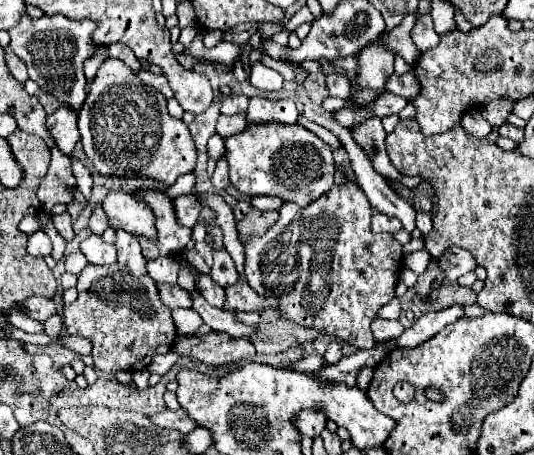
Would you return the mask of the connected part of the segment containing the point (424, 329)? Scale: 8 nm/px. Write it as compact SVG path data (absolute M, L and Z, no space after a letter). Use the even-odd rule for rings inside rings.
M453 305L435 313L425 313L421 315L409 329L403 331L403 335L397 339L399 347L415 347L419 343L429 341L433 335L437 335L445 325L457 321L461 317L463 307L461 305Z

